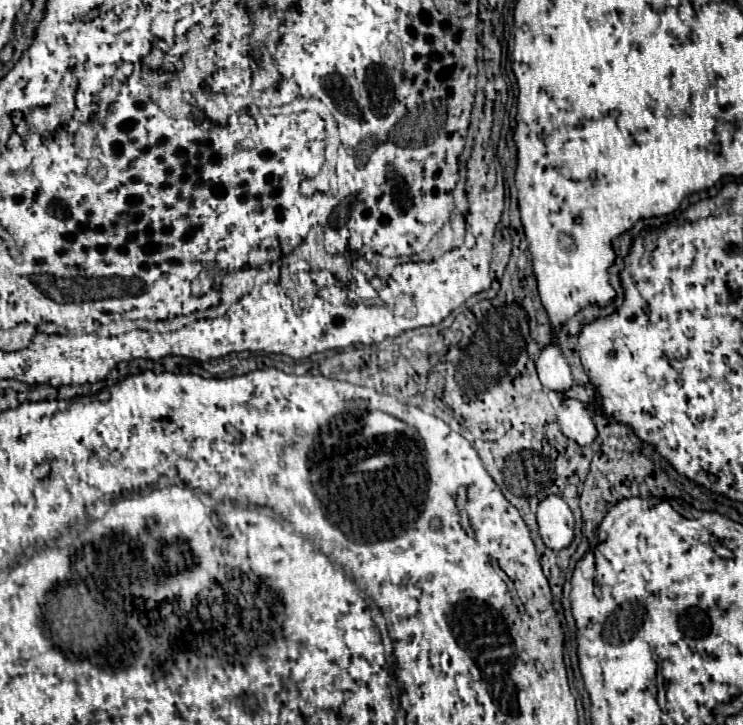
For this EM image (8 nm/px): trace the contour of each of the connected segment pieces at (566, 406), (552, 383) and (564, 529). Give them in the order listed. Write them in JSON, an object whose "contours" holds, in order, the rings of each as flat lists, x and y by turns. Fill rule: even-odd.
{"contours":[[[564,400,560,404,558,424,562,434,578,442,580,446,588,446,596,438,594,412,580,400]],[[549,345,542,350,540,358,536,360,536,370,540,382,550,390,564,392,572,386,570,366,558,346]],[[546,496,536,510,538,534,550,550,566,548,574,538,574,516,560,496]]]}

